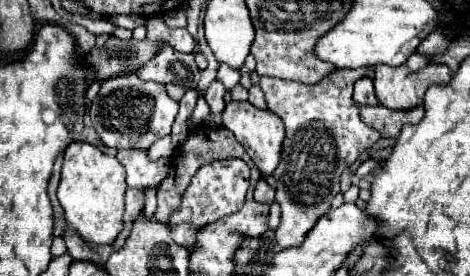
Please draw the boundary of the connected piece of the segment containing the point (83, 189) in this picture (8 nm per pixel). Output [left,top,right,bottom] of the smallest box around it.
[57,141,125,245]

